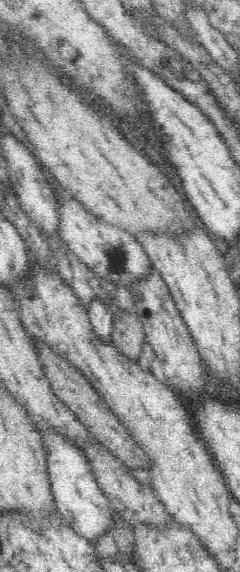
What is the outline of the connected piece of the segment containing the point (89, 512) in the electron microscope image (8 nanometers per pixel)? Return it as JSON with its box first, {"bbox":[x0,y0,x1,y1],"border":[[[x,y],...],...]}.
{"bbox":[36,423,112,540],"border":[[[36,423],[36,426],[45,454],[48,484],[50,484],[51,495],[56,500],[56,510],[74,525],[76,532],[81,532],[85,537],[93,540],[106,528],[112,512],[112,505],[102,493],[101,485],[94,476],[93,465],[72,436],[66,436],[63,430],[54,428],[53,425]]]}

